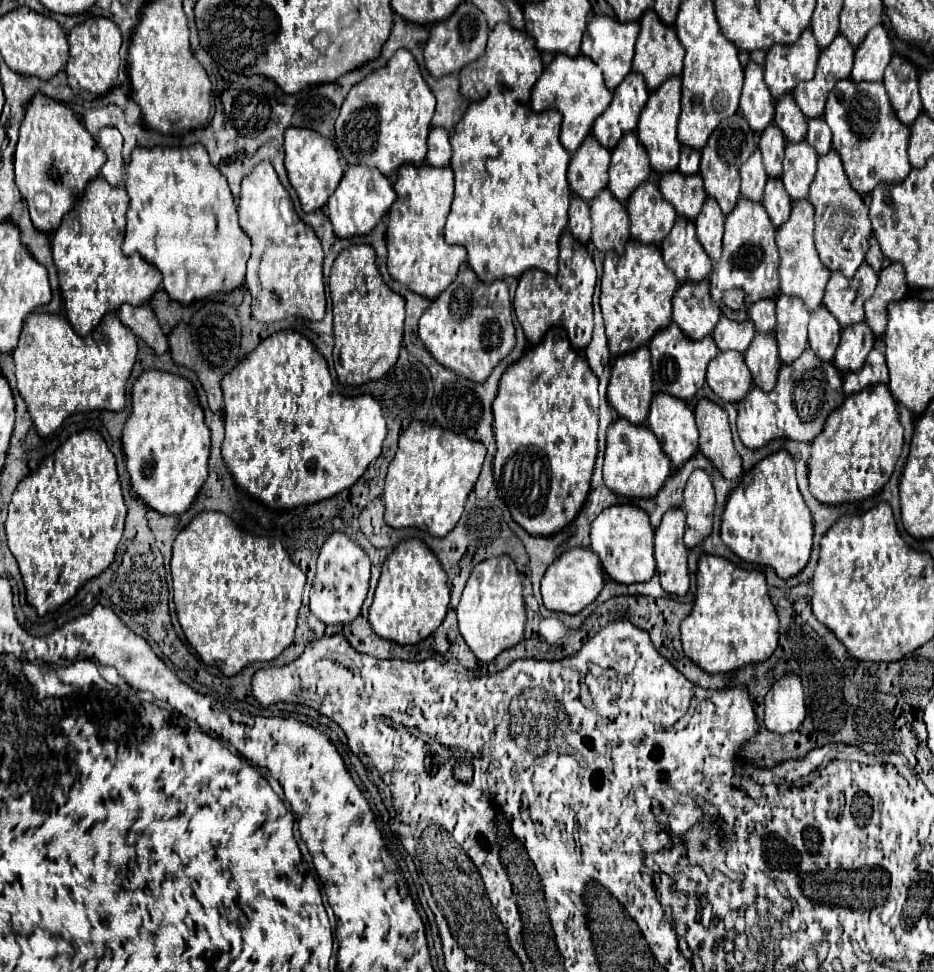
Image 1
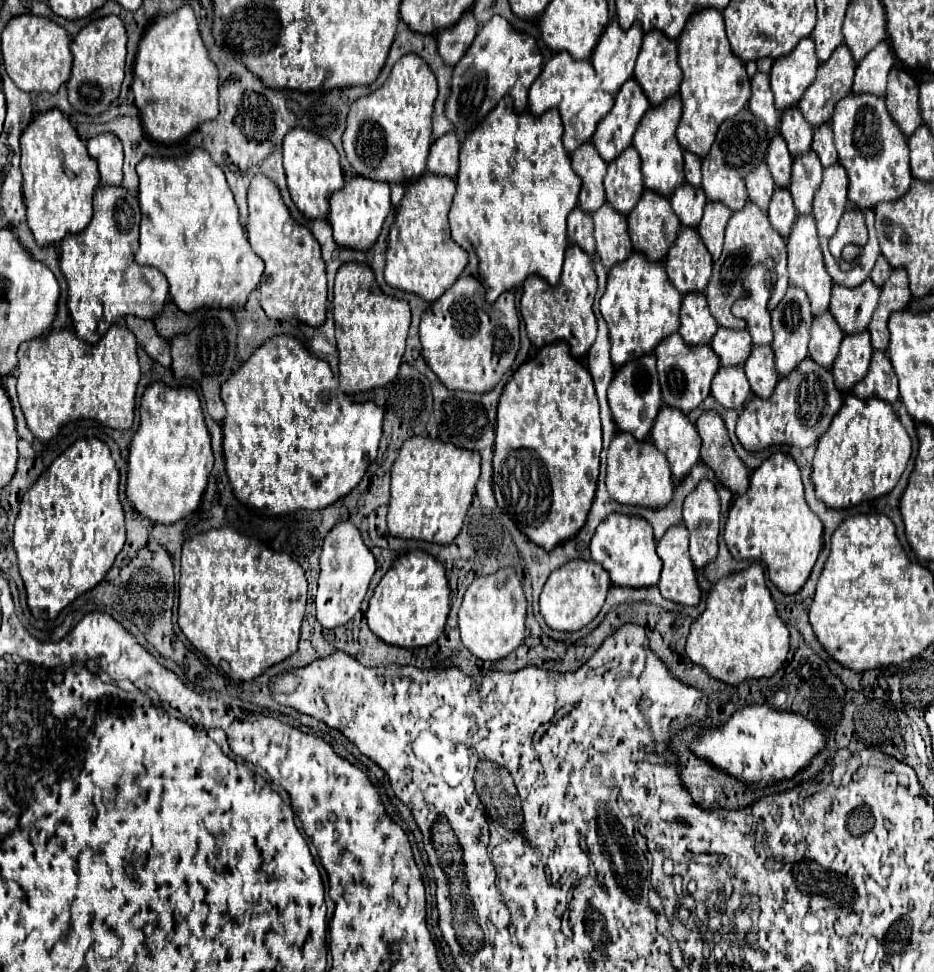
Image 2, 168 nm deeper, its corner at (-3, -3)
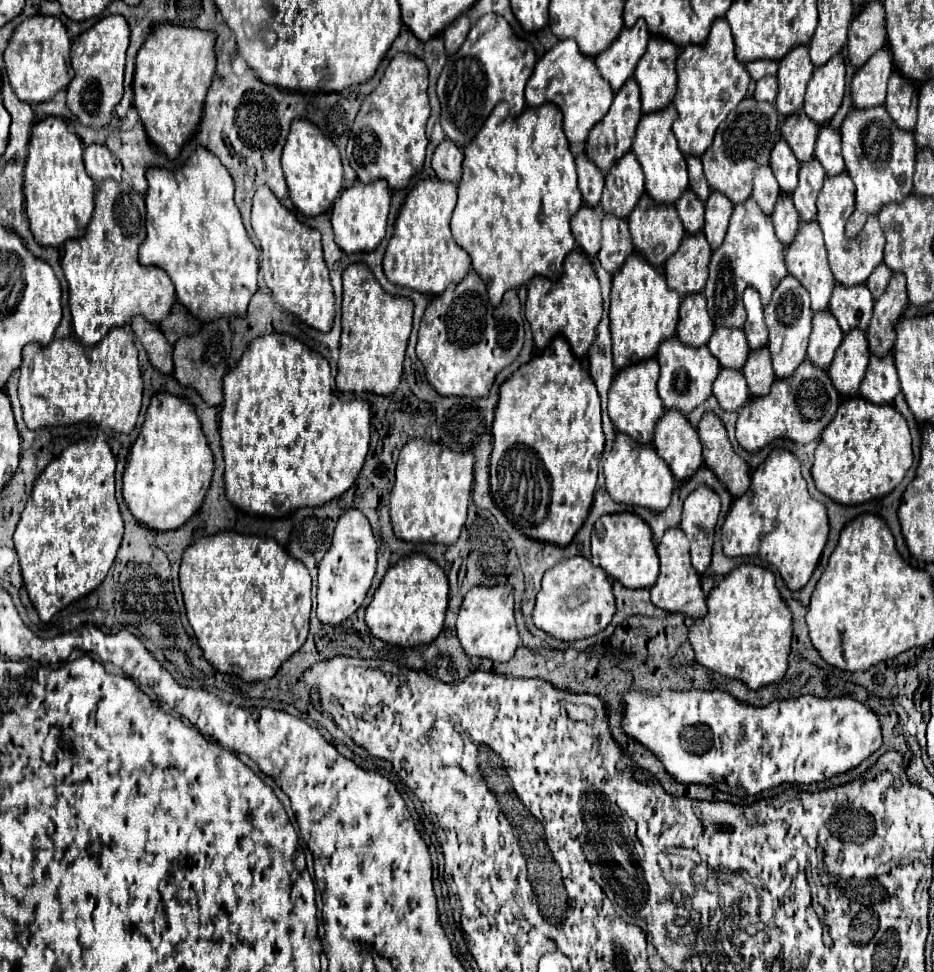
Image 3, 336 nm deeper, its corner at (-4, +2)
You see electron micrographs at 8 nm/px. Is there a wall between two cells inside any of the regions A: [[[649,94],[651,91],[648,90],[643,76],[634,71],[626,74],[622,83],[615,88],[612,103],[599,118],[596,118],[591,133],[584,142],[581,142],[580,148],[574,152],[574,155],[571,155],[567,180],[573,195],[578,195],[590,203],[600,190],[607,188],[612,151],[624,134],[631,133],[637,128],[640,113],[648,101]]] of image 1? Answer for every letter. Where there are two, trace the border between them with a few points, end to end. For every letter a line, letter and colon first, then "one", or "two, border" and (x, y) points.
A: two, border (590, 133), (600, 143), (611, 151)

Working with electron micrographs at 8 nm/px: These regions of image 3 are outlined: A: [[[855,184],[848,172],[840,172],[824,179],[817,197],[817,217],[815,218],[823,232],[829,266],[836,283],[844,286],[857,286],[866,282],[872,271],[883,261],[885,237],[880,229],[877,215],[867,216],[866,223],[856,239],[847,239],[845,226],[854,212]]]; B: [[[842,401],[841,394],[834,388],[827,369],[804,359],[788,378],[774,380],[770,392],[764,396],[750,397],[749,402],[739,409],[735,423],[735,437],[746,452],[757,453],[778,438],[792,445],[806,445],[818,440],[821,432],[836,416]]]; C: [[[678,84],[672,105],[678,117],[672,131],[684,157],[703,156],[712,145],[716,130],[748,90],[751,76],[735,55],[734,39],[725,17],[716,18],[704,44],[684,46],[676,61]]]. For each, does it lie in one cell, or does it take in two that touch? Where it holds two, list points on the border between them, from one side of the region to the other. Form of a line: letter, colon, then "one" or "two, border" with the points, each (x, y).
A: one
B: one
C: one

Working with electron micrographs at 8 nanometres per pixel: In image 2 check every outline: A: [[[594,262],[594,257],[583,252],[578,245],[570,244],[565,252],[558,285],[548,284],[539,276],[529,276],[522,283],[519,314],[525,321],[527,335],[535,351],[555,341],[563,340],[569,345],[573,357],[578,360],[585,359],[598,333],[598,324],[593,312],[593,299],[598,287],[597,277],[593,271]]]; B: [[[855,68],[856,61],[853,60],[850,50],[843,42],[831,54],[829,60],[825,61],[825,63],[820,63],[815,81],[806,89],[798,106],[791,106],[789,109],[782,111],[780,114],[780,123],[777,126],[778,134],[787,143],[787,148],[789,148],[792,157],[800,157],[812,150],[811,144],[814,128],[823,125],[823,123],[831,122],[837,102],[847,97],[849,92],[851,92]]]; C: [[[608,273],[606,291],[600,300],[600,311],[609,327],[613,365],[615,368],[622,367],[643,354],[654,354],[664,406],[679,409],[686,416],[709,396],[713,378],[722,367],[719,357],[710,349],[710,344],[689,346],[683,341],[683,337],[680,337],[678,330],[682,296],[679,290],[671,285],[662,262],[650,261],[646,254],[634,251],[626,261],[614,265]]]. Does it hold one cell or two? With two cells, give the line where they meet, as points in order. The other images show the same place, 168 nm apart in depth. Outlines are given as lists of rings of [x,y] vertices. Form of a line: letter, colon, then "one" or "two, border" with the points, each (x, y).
A: one
B: two, border (798, 106), (802, 115), (814, 127)
C: two, border (677, 332), (675, 331), (665, 336), (655, 346), (654, 353)

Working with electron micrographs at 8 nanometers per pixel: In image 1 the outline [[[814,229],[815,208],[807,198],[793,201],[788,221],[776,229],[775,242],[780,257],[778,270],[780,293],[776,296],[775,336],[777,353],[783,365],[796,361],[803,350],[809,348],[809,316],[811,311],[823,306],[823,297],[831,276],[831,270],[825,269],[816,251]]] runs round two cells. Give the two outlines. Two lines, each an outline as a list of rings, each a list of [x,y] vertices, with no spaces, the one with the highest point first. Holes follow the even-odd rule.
[[[804,198],[793,201],[788,221],[776,229],[775,235],[780,257],[778,270],[780,293],[801,298],[808,311],[823,306],[823,297],[831,276],[831,270],[825,269],[816,251],[813,239],[814,229],[815,208],[810,200]]]
[[[779,293],[776,302],[777,322],[775,336],[777,340],[777,353],[783,365],[796,361],[805,348],[809,348],[808,325],[811,311],[808,311],[804,302],[797,296]]]

